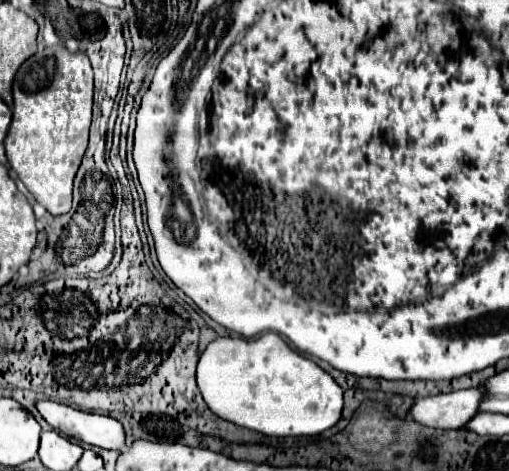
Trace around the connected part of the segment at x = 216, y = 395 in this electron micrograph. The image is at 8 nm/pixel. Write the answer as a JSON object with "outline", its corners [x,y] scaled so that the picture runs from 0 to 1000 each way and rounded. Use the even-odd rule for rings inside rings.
{"outline":[[[538,705],[515,709],[503,722],[424,718],[405,735],[389,764],[385,807],[409,866],[424,883],[527,926],[617,926],[652,909],[672,883],[672,824],[656,803],[613,764],[578,747]]]}

